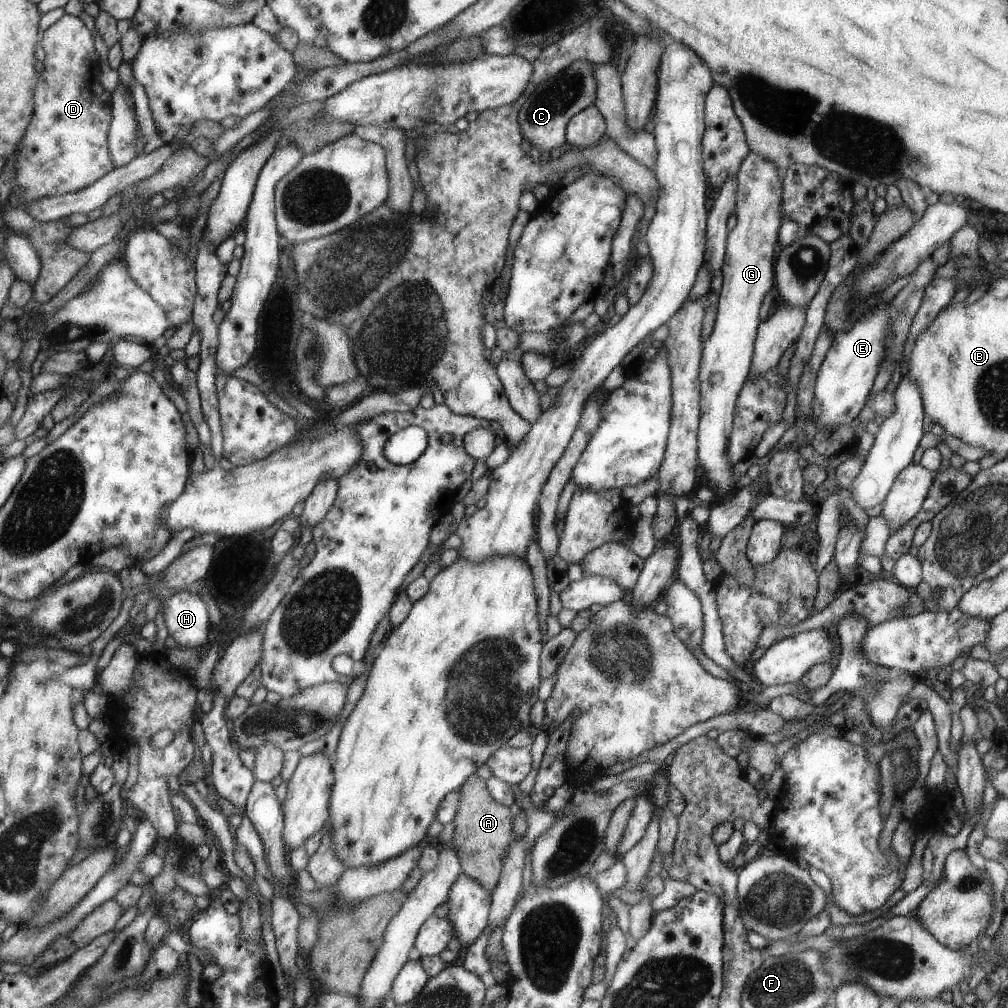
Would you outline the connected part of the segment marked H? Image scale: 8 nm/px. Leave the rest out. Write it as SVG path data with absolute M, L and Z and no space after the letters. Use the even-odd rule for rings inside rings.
M179 591L163 602L163 620L168 636L178 647L195 650L209 632L209 614L205 602L197 594Z

